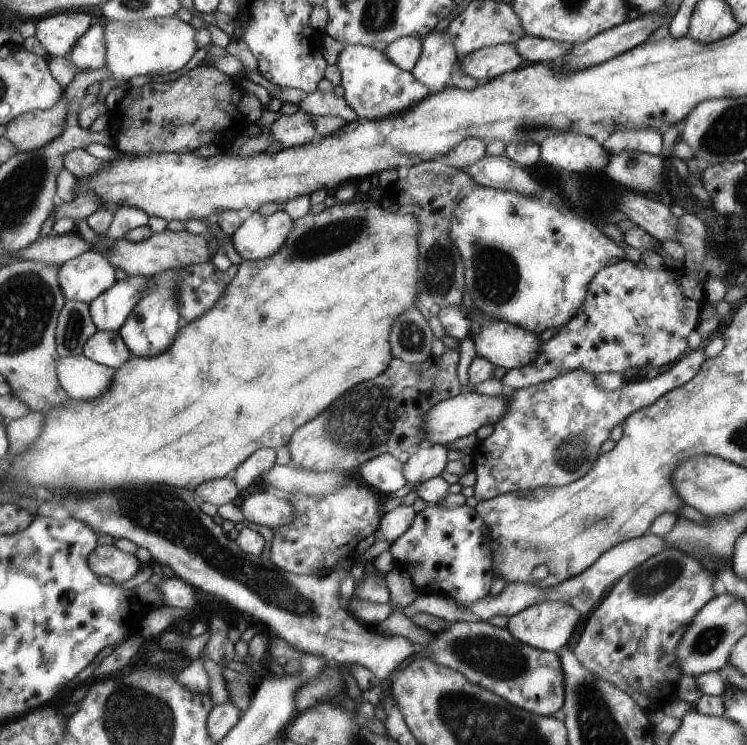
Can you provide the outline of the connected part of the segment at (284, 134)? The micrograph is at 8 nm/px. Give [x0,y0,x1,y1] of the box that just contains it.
[269,110,314,149]

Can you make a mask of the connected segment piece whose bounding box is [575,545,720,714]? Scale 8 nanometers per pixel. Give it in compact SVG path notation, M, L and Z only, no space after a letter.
M674 545L668 549L660 551L658 554L651 556L647 561L642 562L629 570L620 580L617 580L613 587L607 592L607 595L599 602L597 608L592 610L588 617L586 626L580 632L578 644L576 644L575 655L578 660L584 665L584 668L590 669L596 676L604 679L606 682L611 682L616 685L616 688L628 693L642 708L647 709L649 714L653 714L656 710L663 710L668 704L673 702L673 697L676 696L679 678L681 677L680 667L678 664L678 657L676 656L676 649L679 646L680 640L683 639L687 628L691 626L692 619L702 610L704 606L719 593L720 586L717 582L717 576L709 571L694 555L684 552L680 547Z

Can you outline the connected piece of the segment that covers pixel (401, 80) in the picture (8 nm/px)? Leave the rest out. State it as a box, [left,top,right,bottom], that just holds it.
[337,44,432,119]

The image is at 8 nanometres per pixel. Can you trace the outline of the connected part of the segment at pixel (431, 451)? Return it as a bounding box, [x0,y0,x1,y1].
[403,444,446,485]

